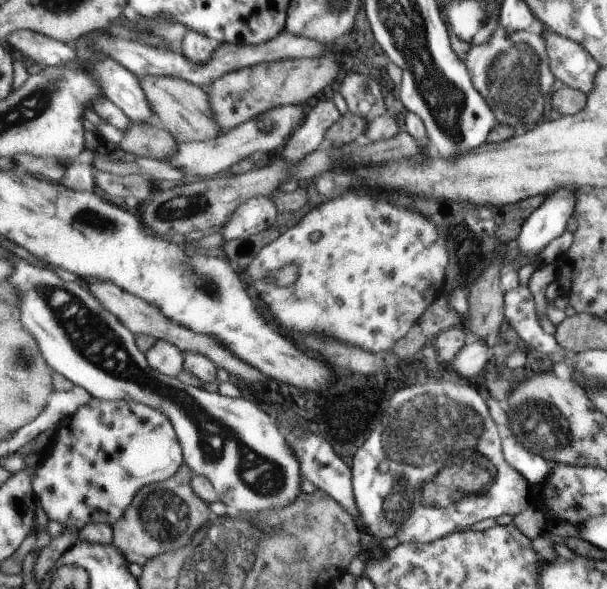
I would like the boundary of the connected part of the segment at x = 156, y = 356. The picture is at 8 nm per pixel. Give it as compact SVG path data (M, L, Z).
M156 340L155 345L149 348L144 355L146 356L146 362L153 370L167 377L175 377L182 370L183 356L181 356L181 351L169 342Z

